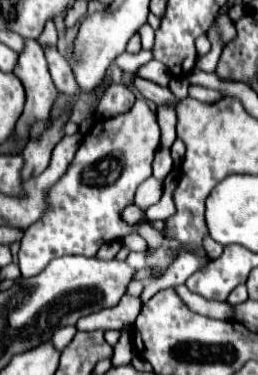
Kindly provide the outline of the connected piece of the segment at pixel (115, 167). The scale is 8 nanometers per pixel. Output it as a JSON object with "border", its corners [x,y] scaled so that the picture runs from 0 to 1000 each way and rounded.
{"border":[[[547,256],[492,304],[376,320],[322,368],[275,432],[275,453],[260,453],[244,485],[221,485],[213,507],[198,507],[198,560],[151,592],[120,597],[81,640],[81,736],[112,741],[151,731],[198,693],[236,683],[360,688],[399,651],[469,640],[516,613],[539,619],[585,661],[678,661],[678,645],[632,635],[632,624],[593,613],[570,592],[492,603],[461,581],[469,560],[516,544],[531,496],[585,469],[585,432],[616,384],[624,341],[609,304]]]}

